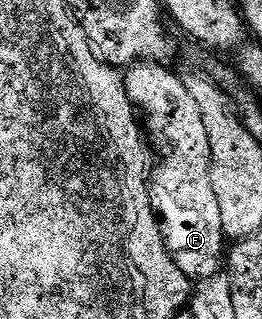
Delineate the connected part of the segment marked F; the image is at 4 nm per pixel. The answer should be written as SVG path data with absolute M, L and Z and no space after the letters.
M149 60L131 65L124 74L126 95L141 113L142 110L146 113L151 128L158 133L166 149L166 155L158 171L155 174L153 171L149 183L150 205L158 215L166 250L186 278L201 280L219 273L223 267L228 239L222 233L220 203L216 201L216 188L212 188L210 145L204 116L200 116L196 100L192 100L181 77L177 73L174 75L168 67Z

